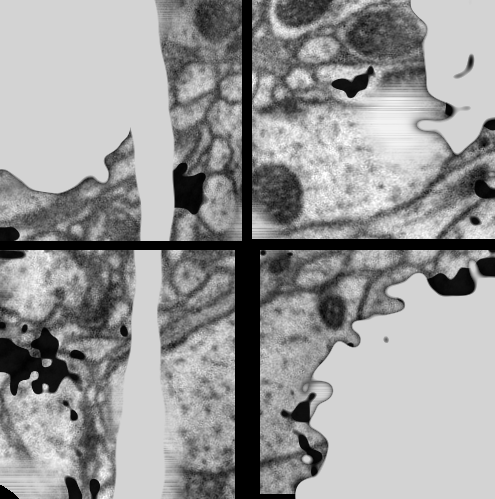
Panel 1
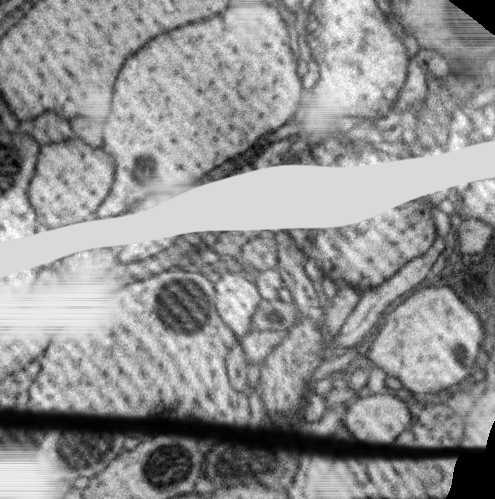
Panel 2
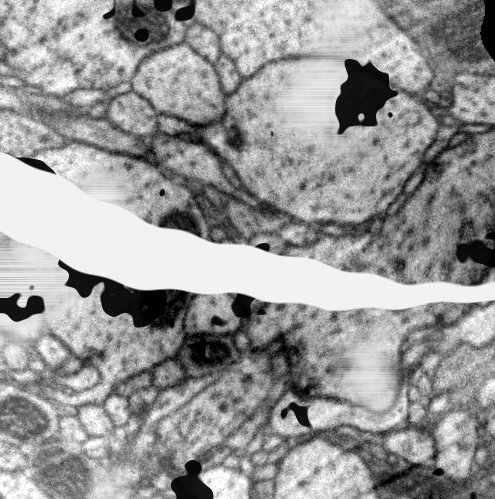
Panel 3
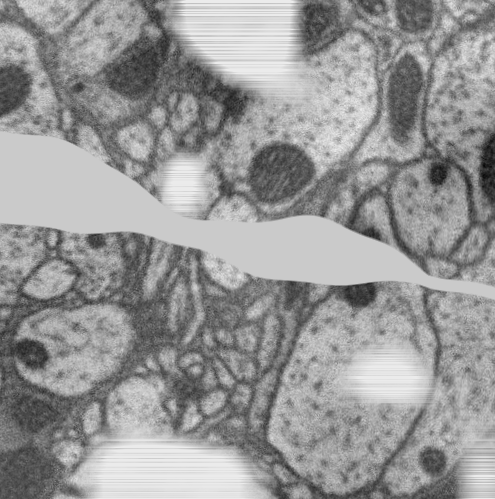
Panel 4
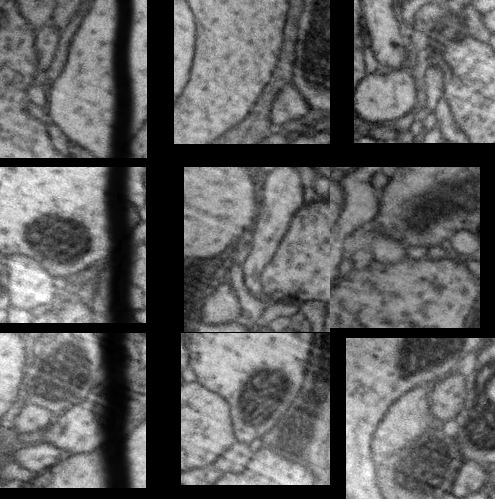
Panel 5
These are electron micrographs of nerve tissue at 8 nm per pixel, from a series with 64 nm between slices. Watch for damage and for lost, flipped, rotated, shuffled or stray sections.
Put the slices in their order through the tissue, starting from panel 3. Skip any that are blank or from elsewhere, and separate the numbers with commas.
3, 5, 2, 1, 4

